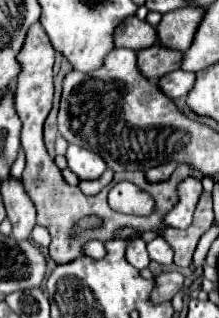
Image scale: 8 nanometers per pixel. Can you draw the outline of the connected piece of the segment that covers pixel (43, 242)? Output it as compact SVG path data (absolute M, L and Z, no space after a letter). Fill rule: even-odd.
M35 225L32 234L31 239L38 245L42 247L48 247L51 242L51 236L48 232L48 230L45 227Z

